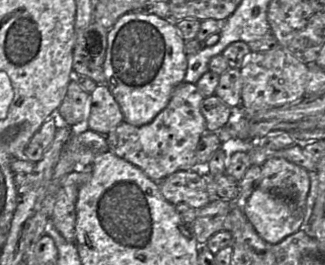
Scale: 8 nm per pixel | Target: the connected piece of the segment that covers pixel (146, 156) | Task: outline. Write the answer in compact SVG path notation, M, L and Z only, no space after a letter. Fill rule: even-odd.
M182 82L173 91L168 105L150 123L137 127L123 121L108 133L109 150L158 183L179 170L197 169L197 146L207 132L201 113L203 98L195 84Z

